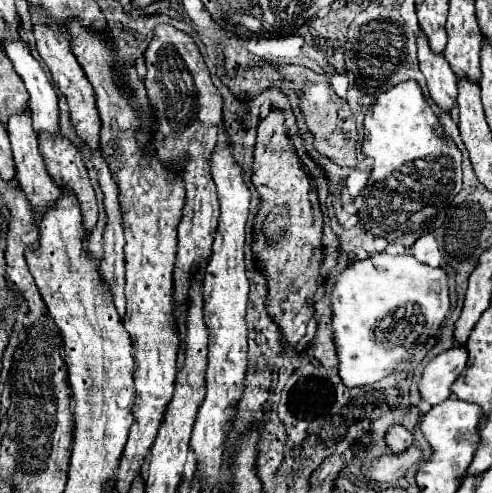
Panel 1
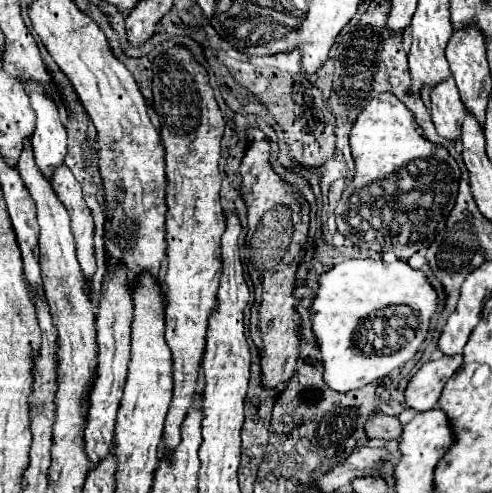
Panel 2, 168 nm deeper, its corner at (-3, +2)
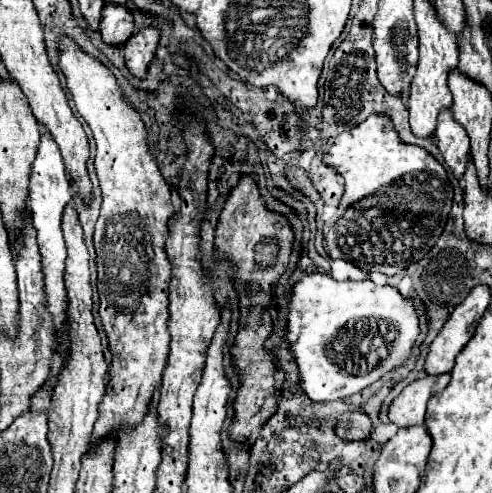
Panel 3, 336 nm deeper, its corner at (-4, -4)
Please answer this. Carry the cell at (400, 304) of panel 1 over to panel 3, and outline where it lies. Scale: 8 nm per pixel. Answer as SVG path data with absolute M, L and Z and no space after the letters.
M327 273L305 275L295 287L289 305L289 347L295 355L301 387L313 401L345 399L363 391L383 375L395 371L409 361L411 349L419 337L419 313L411 297L403 297L391 285L375 285L371 279L363 281L335 281Z

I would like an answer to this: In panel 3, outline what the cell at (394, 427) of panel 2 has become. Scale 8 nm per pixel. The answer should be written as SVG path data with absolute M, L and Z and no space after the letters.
M353 411L339 417L335 431L347 441L363 441L371 435L371 419L365 411Z

